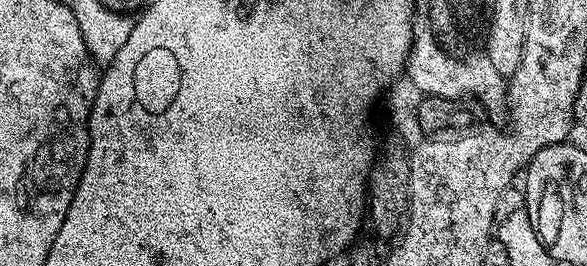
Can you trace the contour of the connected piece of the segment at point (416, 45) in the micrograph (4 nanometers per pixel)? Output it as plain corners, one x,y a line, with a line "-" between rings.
416,31
411,46
411,57
407,59
411,66
411,75
419,87
427,91
443,93
443,96
458,96
475,92
480,99
486,100
491,108
499,108
503,100
503,91
507,89
508,77
501,75
489,58
482,52
471,52
468,56
447,56
443,48
435,41
431,32

